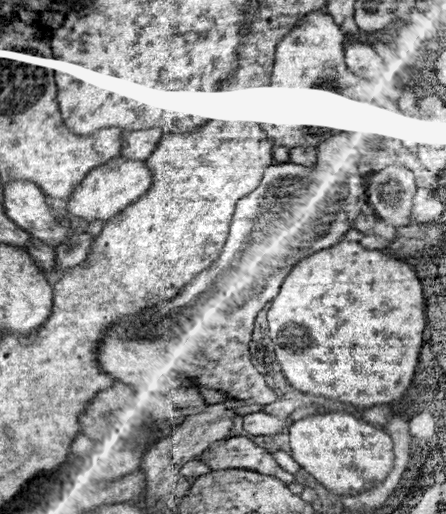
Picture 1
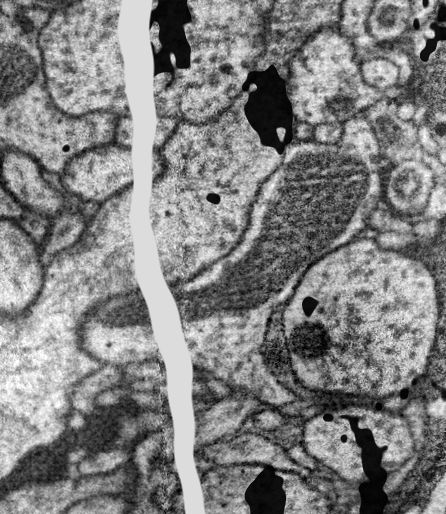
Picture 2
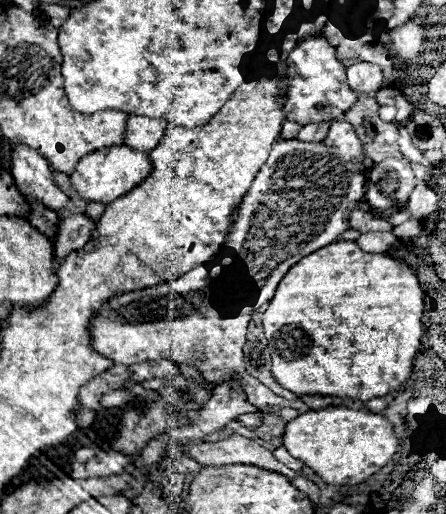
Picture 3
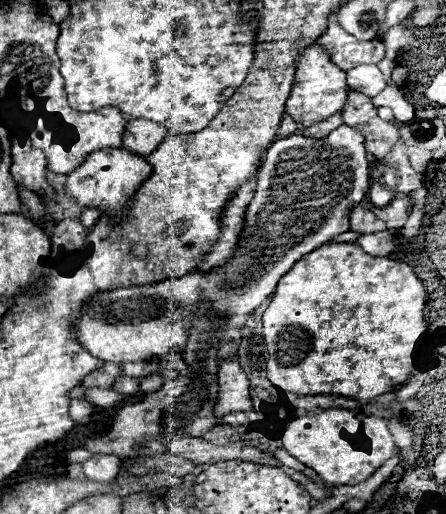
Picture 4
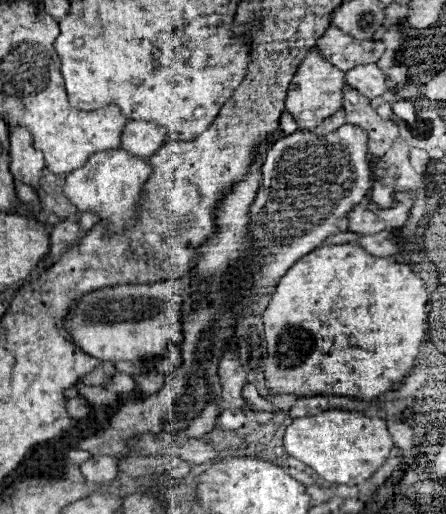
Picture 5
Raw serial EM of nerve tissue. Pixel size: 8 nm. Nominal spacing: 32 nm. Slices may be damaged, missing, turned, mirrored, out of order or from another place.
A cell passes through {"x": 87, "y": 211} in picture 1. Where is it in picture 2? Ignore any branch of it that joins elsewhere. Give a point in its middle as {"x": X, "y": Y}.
{"x": 98, "y": 175}

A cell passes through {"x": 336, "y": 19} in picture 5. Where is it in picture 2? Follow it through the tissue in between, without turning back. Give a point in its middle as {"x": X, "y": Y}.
{"x": 389, "y": 20}

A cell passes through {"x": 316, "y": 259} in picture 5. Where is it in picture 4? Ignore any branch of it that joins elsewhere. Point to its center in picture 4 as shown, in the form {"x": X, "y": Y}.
{"x": 342, "y": 323}

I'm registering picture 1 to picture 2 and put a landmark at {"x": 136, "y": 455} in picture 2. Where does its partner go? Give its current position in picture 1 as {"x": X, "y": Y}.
{"x": 145, "y": 462}

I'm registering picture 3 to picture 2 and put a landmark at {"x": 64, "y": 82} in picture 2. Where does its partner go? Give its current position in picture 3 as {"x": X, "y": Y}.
{"x": 80, "y": 81}

